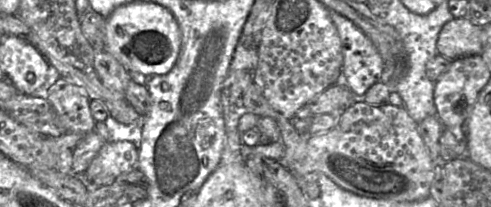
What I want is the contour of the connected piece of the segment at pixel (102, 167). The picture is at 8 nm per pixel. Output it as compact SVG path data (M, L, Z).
M131 141L105 142L83 176L94 186L112 184L121 174L137 168L138 145Z

